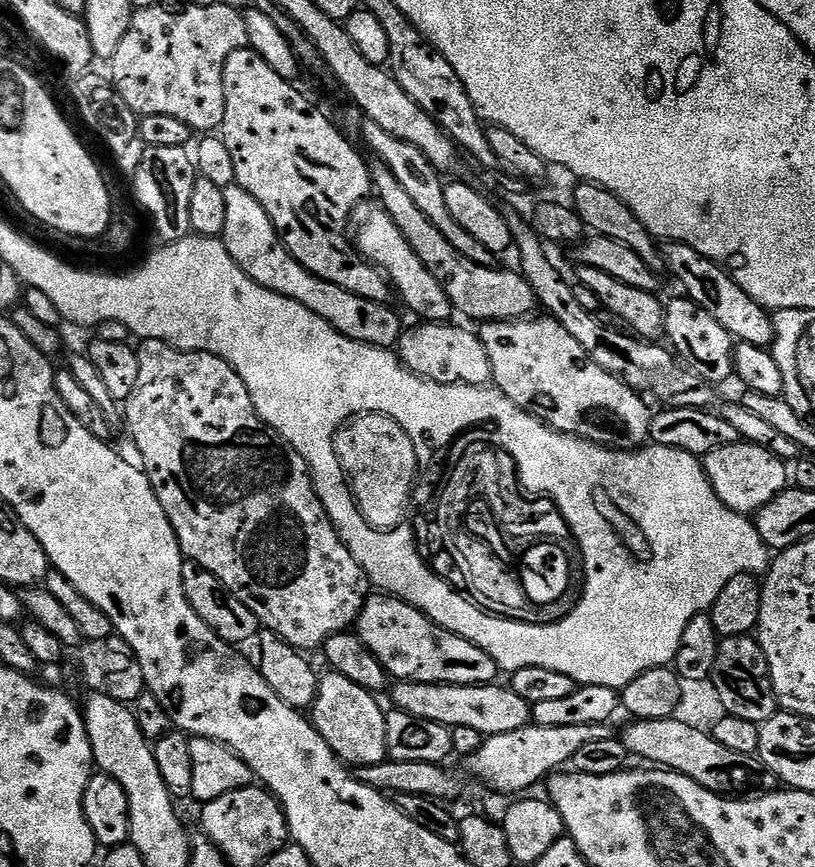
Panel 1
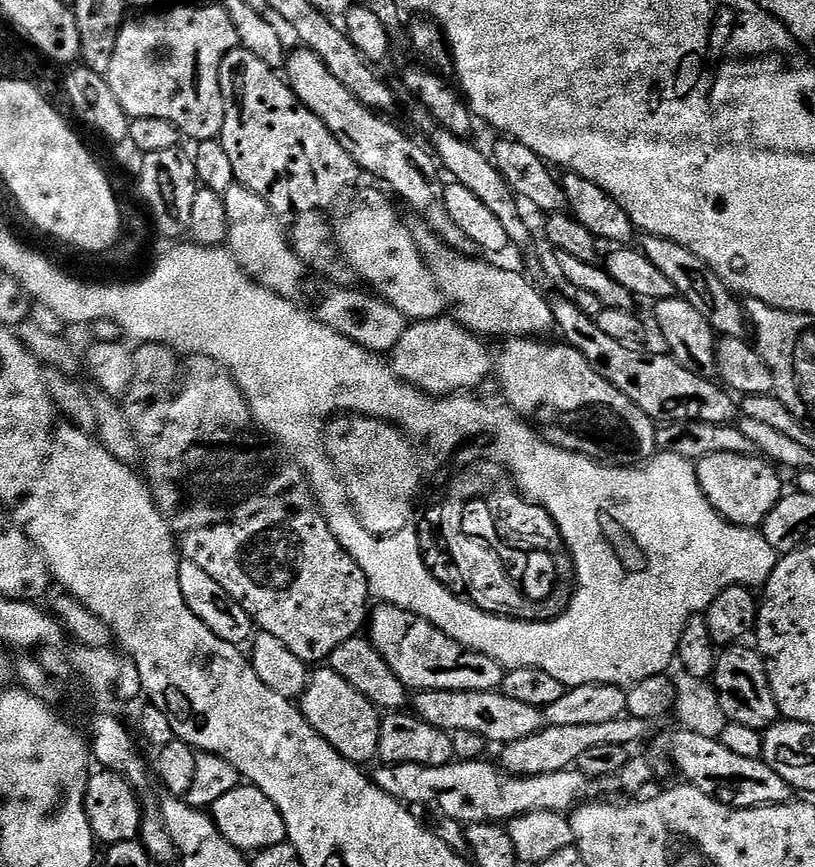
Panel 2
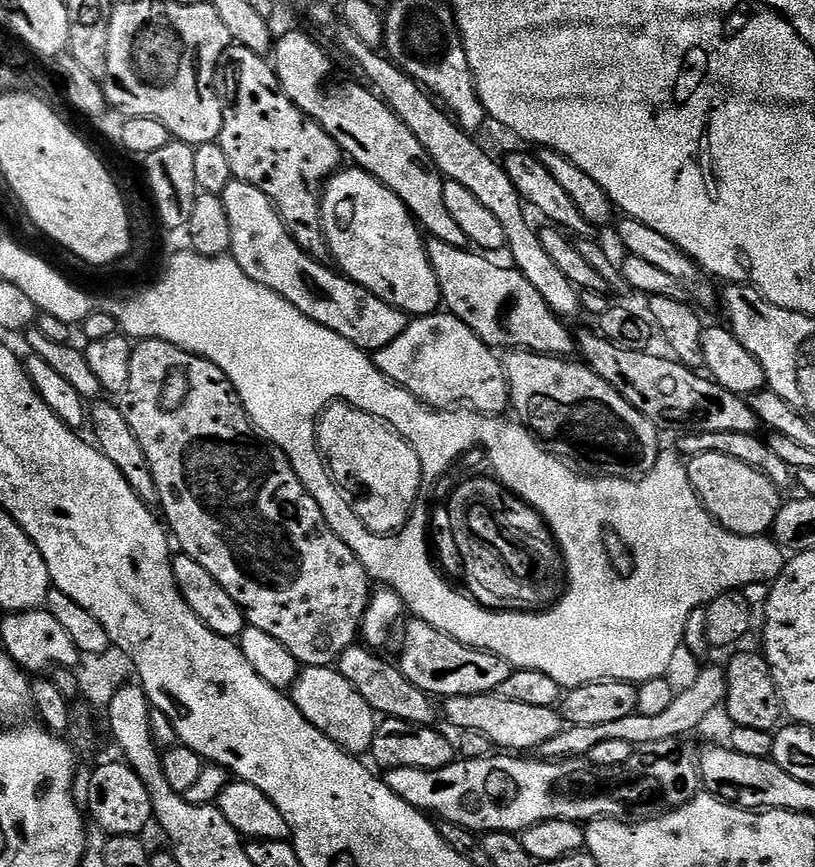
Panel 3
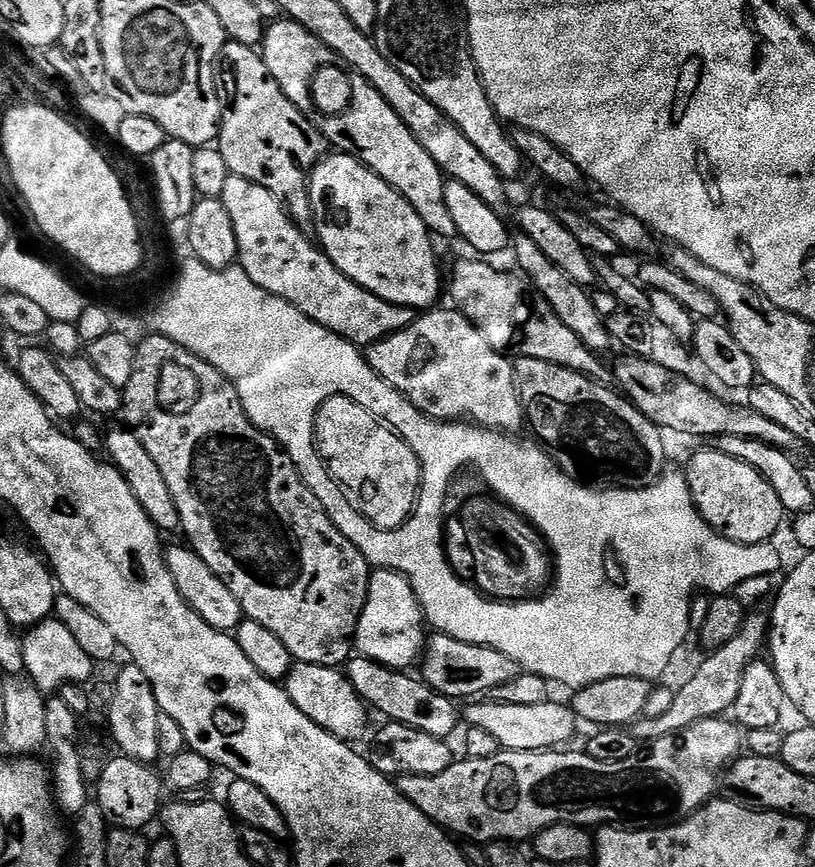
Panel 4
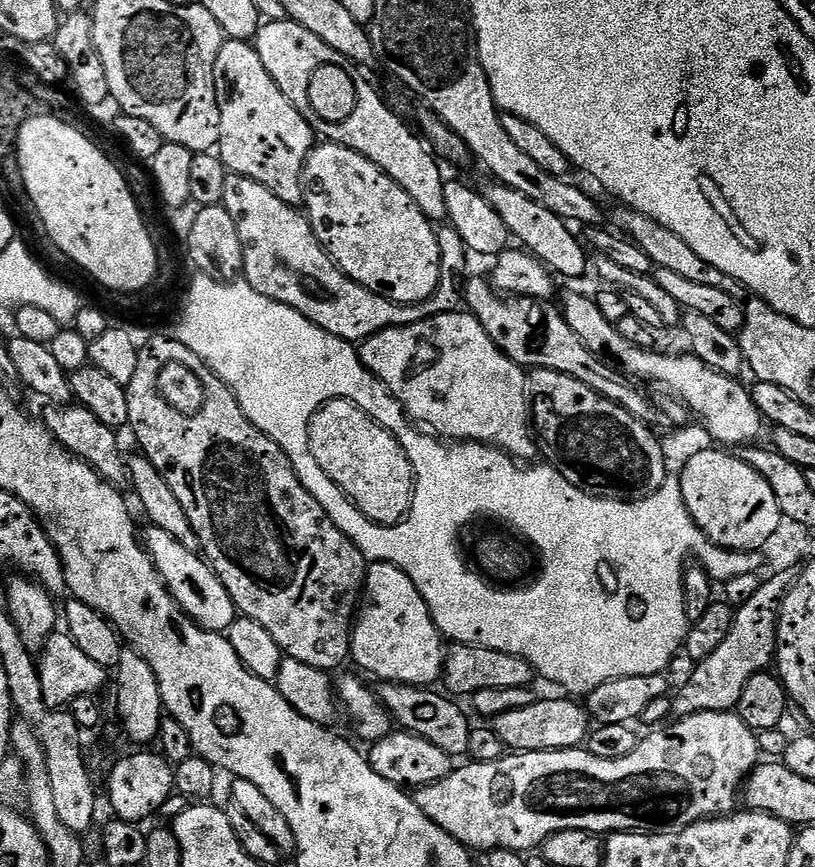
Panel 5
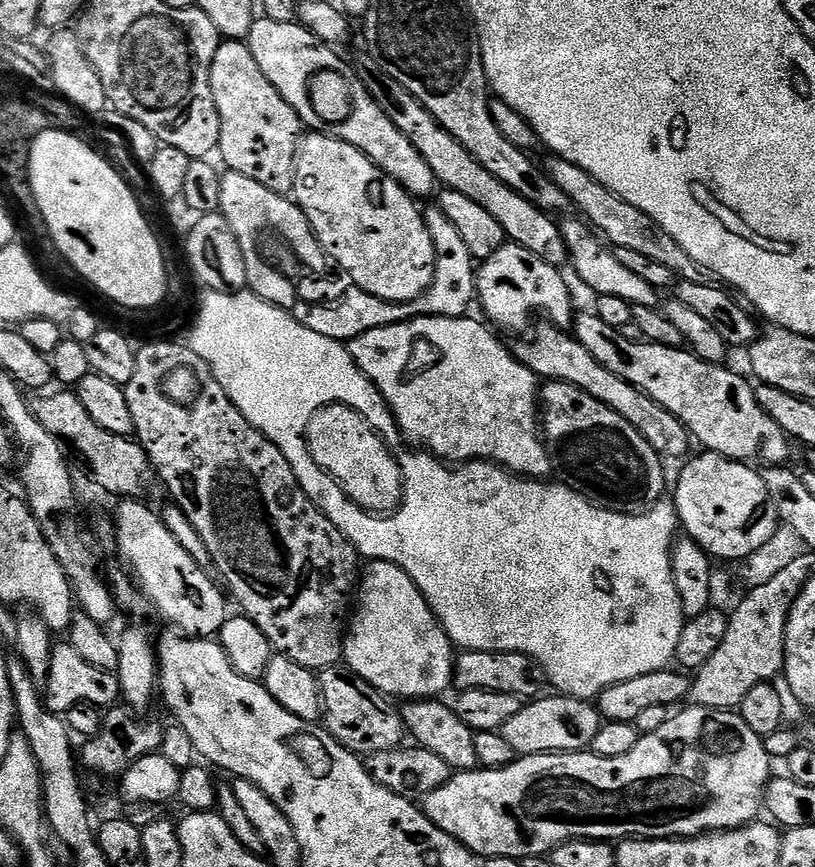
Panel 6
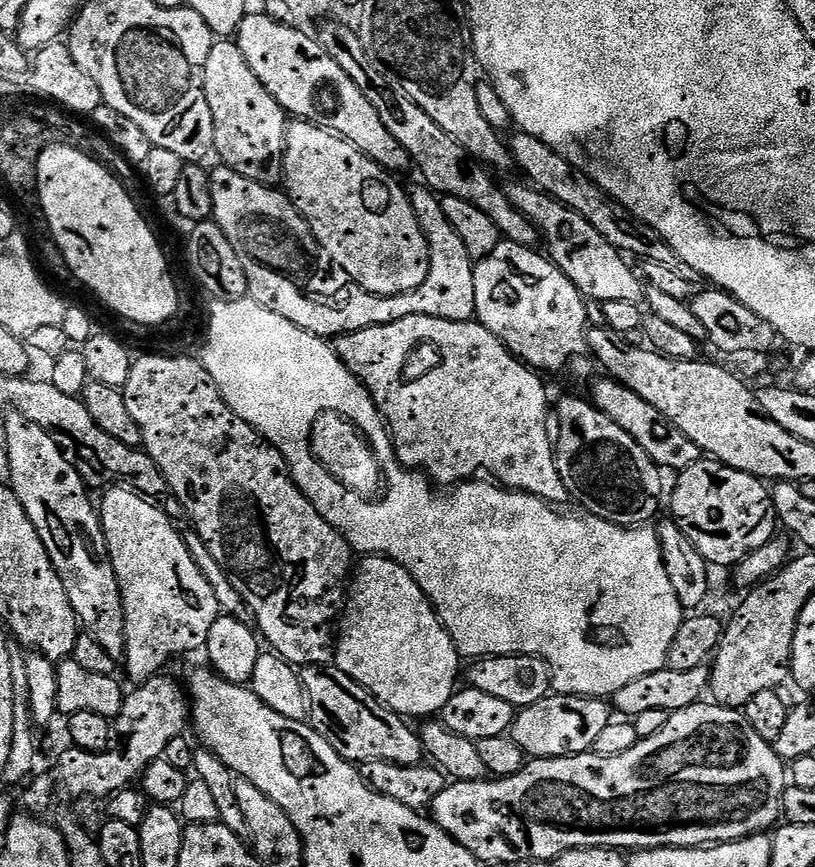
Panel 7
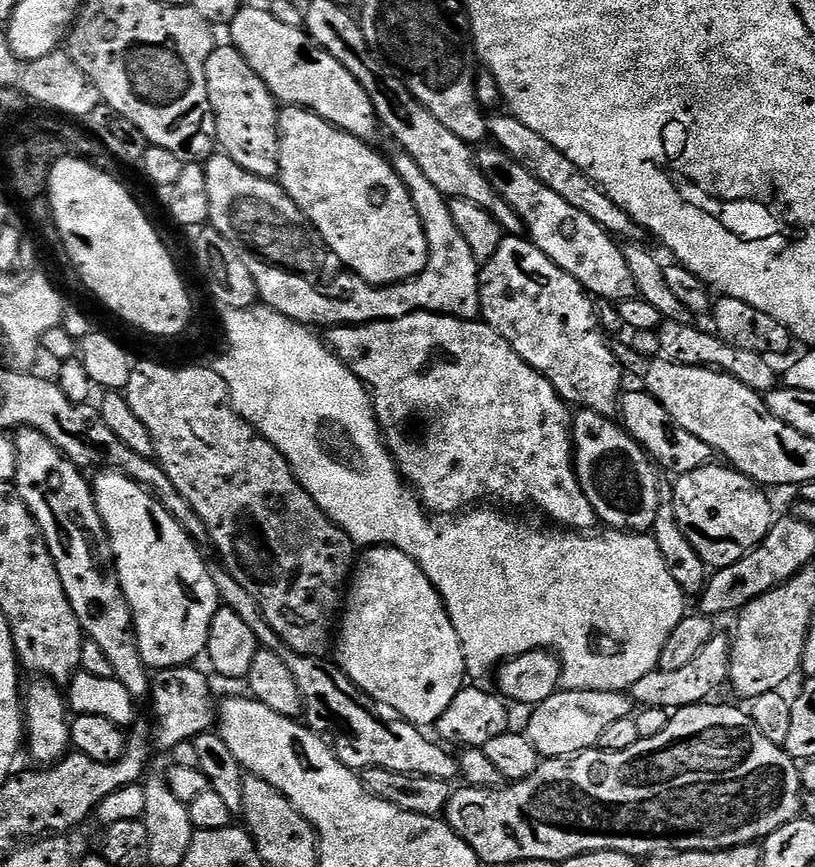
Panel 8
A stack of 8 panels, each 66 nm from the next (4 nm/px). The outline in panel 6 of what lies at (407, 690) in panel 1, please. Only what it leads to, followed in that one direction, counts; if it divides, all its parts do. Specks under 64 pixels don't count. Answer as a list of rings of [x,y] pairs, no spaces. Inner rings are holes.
[[[567,694],[548,695],[541,695],[539,698],[525,703],[524,708],[518,710],[518,714],[514,714],[514,718],[510,718],[510,722],[504,724],[502,731],[506,742],[510,742],[510,746],[514,746],[514,750],[520,756],[543,756],[546,752],[563,754],[565,752],[582,752],[591,749],[594,742],[594,734],[598,734],[602,723],[602,717],[597,705]]]

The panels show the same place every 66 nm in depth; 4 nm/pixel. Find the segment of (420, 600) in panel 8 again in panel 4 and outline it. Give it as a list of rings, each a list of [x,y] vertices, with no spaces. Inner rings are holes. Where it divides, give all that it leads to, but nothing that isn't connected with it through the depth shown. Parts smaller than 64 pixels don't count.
[[[389,568],[373,571],[368,577],[368,593],[366,594],[366,606],[358,618],[356,627],[356,639],[354,648],[357,653],[374,662],[378,662],[387,668],[411,669],[411,664],[421,659],[422,645],[426,640],[426,621],[424,610],[420,607],[414,590],[408,584],[408,577],[401,572],[392,572]]]

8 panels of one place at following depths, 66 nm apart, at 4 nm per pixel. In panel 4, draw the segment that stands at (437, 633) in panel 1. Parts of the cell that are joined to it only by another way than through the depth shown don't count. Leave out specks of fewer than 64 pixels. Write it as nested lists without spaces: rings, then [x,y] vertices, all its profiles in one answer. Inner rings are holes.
[[[432,634],[427,637],[426,647],[422,652],[423,664],[424,683],[457,702],[483,697],[490,690],[494,690],[494,686],[506,686],[506,682],[510,682],[522,671],[520,665],[514,662],[514,658],[506,658],[502,650],[458,642],[458,638],[450,638],[443,634]]]

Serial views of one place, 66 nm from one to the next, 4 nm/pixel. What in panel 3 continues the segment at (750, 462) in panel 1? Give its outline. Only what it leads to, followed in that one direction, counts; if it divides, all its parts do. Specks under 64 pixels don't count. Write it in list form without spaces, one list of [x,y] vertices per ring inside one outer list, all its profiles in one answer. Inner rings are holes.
[[[707,452],[687,461],[688,477],[704,503],[704,509],[726,529],[739,536],[762,536],[772,531],[772,524],[780,513],[781,489],[775,488],[758,470],[730,458],[726,454]]]

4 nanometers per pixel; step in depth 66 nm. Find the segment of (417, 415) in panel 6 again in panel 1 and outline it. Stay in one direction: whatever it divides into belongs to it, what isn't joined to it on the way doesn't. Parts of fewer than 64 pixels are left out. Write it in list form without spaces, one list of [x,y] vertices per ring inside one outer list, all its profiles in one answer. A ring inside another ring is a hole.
[[[420,322],[417,325],[417,328],[412,328],[409,332],[407,329],[401,335],[398,345],[400,363],[412,371],[415,376],[421,376],[424,380],[433,380],[439,384],[479,384],[484,386],[492,380],[490,358],[475,331],[467,332],[464,328],[455,328],[455,323],[452,322],[446,324]]]

